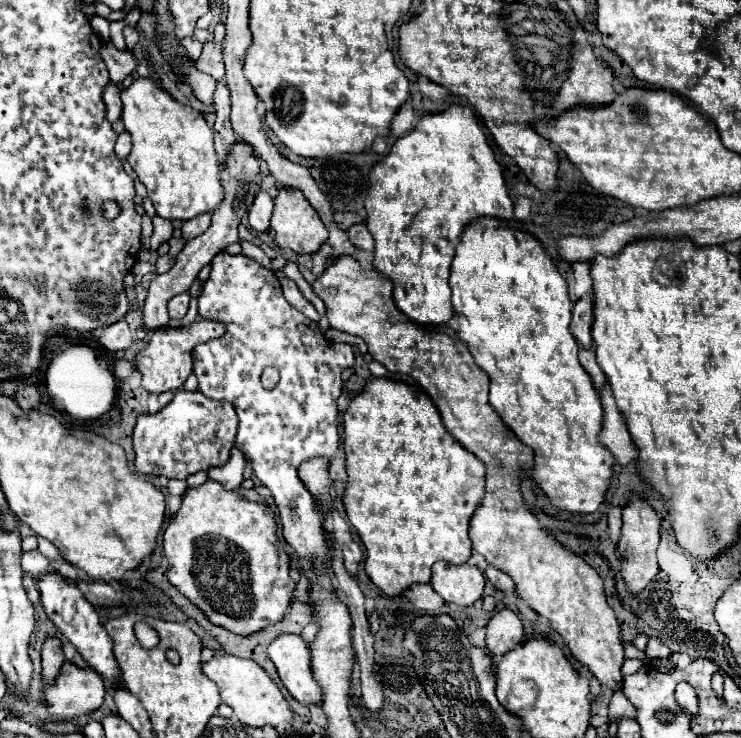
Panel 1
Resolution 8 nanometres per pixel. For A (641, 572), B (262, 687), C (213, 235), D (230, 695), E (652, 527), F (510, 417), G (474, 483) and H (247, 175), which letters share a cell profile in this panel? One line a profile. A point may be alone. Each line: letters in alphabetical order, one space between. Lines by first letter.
A E
B D
C H
F
G

